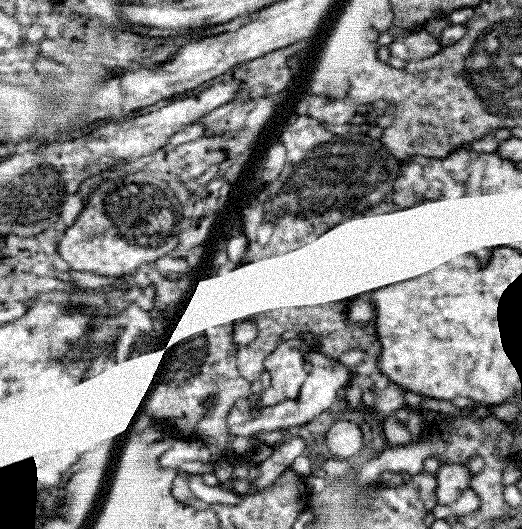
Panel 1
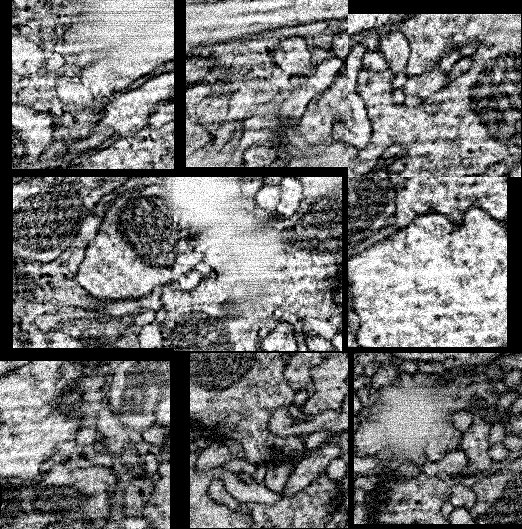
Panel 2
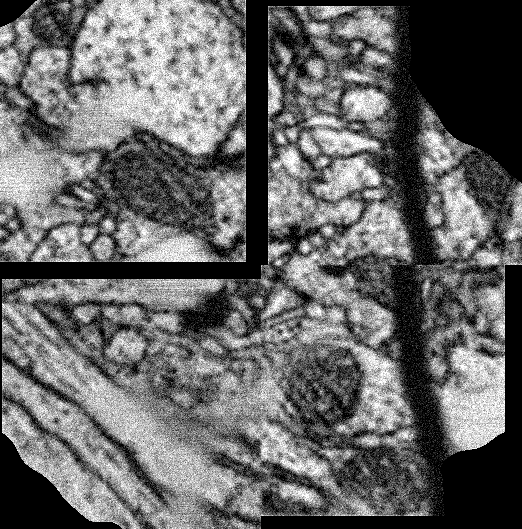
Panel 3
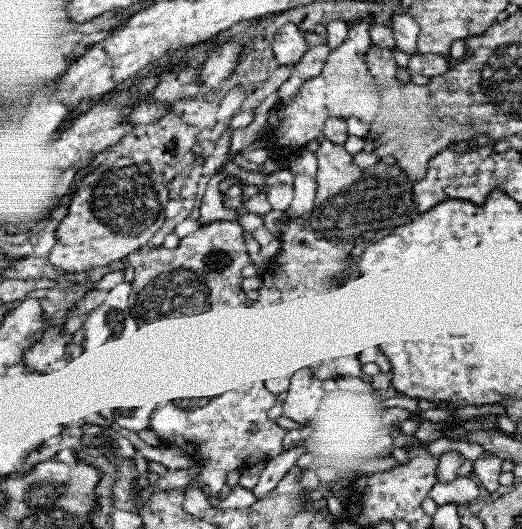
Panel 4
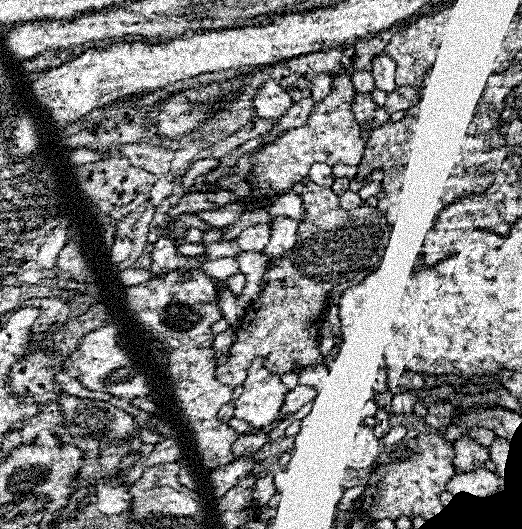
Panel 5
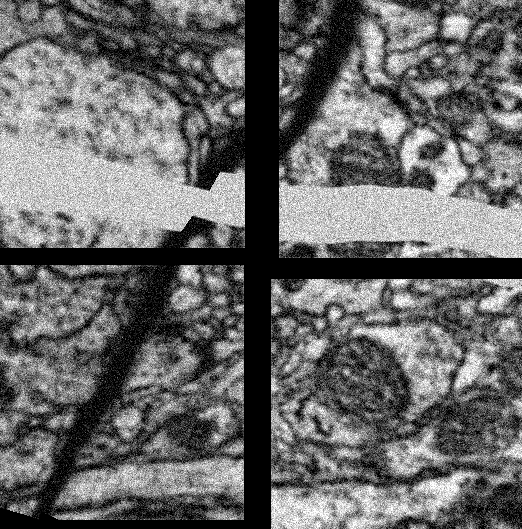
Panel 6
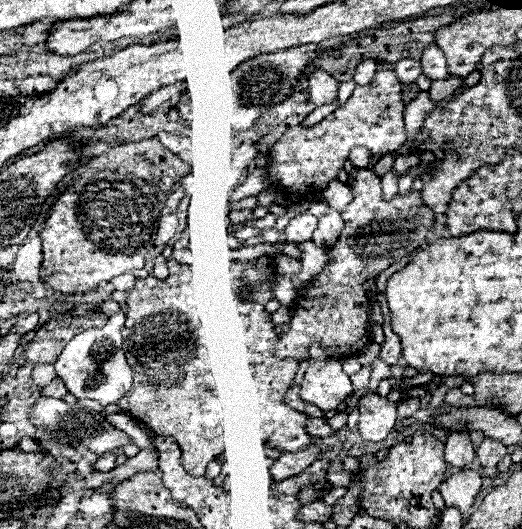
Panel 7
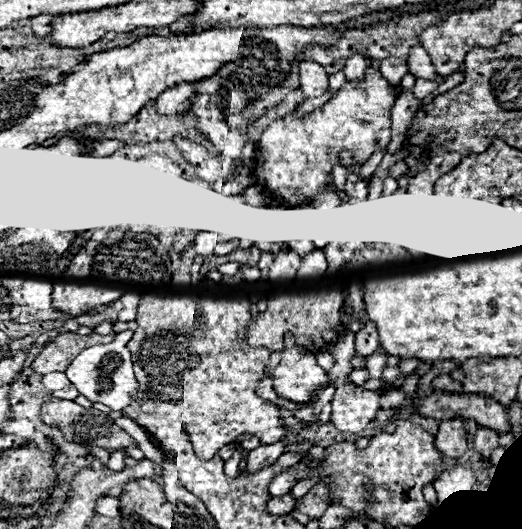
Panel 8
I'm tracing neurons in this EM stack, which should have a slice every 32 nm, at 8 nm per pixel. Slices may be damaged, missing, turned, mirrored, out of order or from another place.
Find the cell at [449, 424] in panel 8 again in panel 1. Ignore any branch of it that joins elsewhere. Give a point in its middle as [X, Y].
[454, 479]

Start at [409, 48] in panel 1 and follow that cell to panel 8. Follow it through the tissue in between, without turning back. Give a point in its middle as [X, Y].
[423, 88]

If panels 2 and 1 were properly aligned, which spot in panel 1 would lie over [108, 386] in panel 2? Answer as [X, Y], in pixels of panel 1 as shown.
[109, 345]

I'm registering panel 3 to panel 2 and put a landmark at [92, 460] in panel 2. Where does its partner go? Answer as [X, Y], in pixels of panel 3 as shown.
[470, 309]

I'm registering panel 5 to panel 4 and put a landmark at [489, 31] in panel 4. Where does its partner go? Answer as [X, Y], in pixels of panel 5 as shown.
[509, 69]

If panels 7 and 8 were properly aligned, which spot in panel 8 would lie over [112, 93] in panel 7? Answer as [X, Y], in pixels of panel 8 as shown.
[128, 87]

